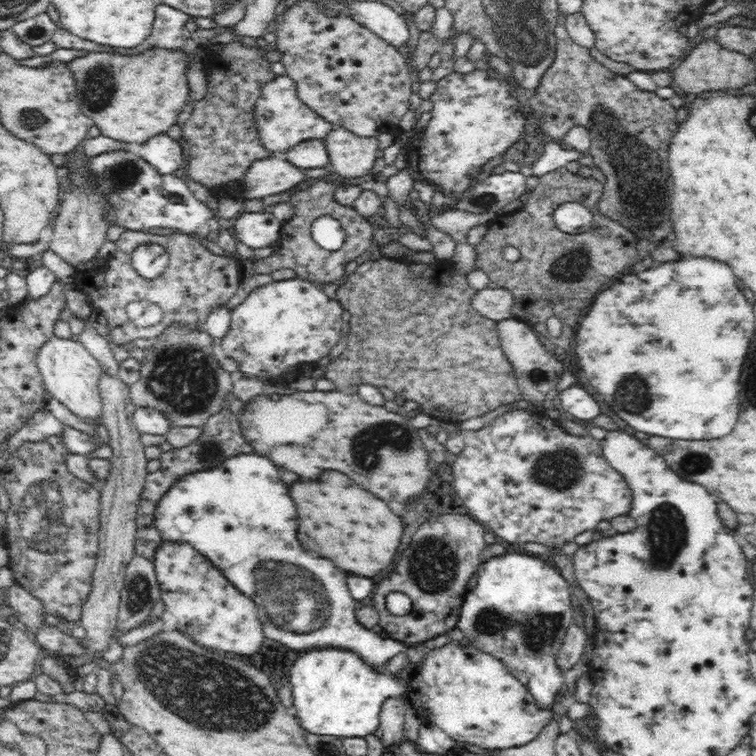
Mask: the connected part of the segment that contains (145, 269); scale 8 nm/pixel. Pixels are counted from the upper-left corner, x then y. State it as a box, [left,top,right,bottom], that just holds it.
[131,243,169,278]

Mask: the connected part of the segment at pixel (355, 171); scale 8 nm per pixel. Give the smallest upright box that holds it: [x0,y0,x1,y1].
[323,127,376,179]

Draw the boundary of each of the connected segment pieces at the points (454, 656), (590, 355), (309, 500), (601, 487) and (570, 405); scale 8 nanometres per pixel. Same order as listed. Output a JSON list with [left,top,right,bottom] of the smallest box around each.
[[405,638,556,749],[575,256,754,440],[288,470,402,576],[452,409,632,549],[559,385,600,422]]

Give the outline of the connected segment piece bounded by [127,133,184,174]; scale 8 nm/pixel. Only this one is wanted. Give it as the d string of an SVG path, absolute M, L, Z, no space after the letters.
M166 133L158 134L142 144L128 143L127 148L148 161L160 174L173 173L184 162L182 147Z

